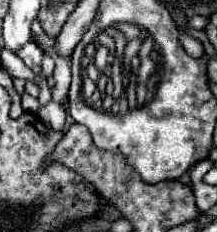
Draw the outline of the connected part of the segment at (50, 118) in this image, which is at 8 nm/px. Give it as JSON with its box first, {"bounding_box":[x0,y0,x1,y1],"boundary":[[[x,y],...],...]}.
{"bounding_box":[37,101,67,131],"boundary":[[[49,101],[47,105],[41,105],[41,107],[39,107],[37,117],[39,117],[41,123],[45,123],[47,127],[61,131],[61,129],[65,127],[65,121],[67,121],[67,111],[65,111],[63,105],[59,105],[59,103],[55,103],[55,101]]]}

